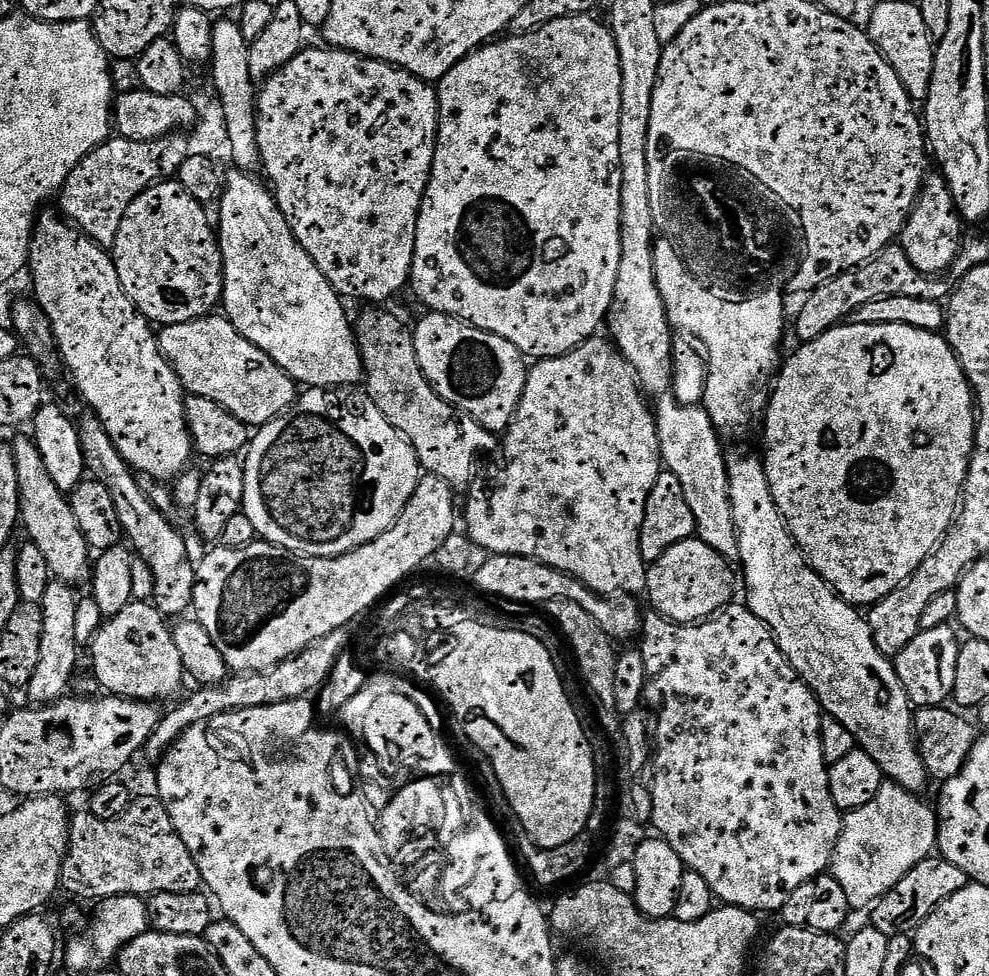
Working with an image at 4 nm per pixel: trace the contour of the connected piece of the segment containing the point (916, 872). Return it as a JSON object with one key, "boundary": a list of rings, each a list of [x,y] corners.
{"boundary":[[[929,858],[918,862],[918,866],[914,866],[914,870],[910,870],[910,874],[902,878],[902,882],[898,882],[898,886],[891,888],[881,900],[872,905],[871,927],[882,930],[882,934],[889,938],[915,933],[916,929],[922,926],[922,922],[926,922],[930,914],[934,914],[936,907],[946,902],[950,894],[958,894],[958,890],[965,888],[969,882],[970,877],[958,870],[958,866],[954,866],[954,862],[949,860]]]}

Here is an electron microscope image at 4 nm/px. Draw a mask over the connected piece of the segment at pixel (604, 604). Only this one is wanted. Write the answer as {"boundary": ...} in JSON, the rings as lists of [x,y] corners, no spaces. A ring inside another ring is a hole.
{"boundary":[[[521,559],[518,565],[520,565],[518,579],[524,583],[524,606],[534,606],[534,604],[547,606],[550,602],[555,602],[558,599],[568,599],[570,602],[576,602],[582,606],[582,609],[595,618],[601,630],[613,641],[628,640],[632,636],[637,637],[639,635],[642,609],[640,610],[635,597],[603,597],[595,594],[579,578],[560,572],[558,569],[544,565],[540,561]]]}

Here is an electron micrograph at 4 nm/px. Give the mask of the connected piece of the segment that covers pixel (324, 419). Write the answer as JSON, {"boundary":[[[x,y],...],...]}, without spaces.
{"boundary":[[[356,386],[351,388],[308,388],[305,396],[303,393],[297,399],[294,405],[295,411],[291,415],[282,415],[276,420],[271,420],[269,424],[263,425],[257,431],[260,432],[257,436],[255,433],[251,437],[250,447],[246,452],[248,460],[243,461],[245,496],[242,513],[250,520],[261,541],[270,543],[276,548],[284,548],[287,552],[294,552],[298,556],[341,556],[378,538],[383,532],[397,525],[397,520],[410,504],[416,488],[422,484],[420,459],[416,457],[416,451],[412,449],[407,438],[385,418],[382,410],[378,410],[376,401],[369,396],[367,391],[359,392],[360,390]]]}

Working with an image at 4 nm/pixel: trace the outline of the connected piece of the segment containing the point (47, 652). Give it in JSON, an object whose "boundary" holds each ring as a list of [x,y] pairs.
{"boundary":[[[51,581],[43,600],[43,634],[41,638],[40,660],[26,692],[31,703],[47,704],[61,700],[67,695],[78,662],[80,645],[77,642],[75,627],[80,602],[76,600],[73,587],[60,581]]]}

